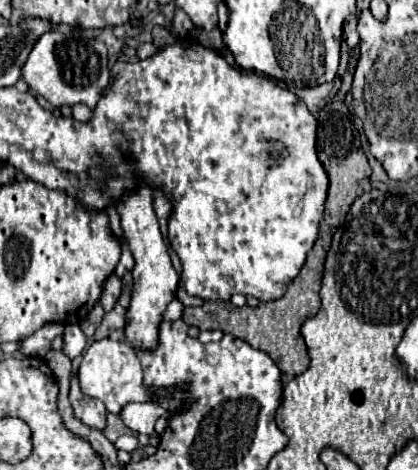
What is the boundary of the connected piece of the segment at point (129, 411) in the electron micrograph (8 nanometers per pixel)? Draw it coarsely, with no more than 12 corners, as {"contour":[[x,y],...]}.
{"contour":[[132,403],[120,413],[126,427],[156,435],[158,417],[170,419],[164,407]]}

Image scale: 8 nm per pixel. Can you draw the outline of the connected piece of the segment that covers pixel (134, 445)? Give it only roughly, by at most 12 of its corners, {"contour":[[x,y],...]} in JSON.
{"contour":[[122,435],[116,439],[116,449],[134,451],[140,447],[138,437]]}

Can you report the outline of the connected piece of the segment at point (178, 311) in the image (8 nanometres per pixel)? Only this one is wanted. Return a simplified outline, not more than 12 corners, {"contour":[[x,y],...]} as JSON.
{"contour":[[176,298],[172,300],[163,314],[163,320],[180,319],[183,304]]}

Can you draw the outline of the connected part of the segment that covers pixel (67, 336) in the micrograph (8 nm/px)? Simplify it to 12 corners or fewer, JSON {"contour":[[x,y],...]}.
{"contour":[[66,325],[64,351],[70,359],[86,347],[86,335],[78,325]]}

